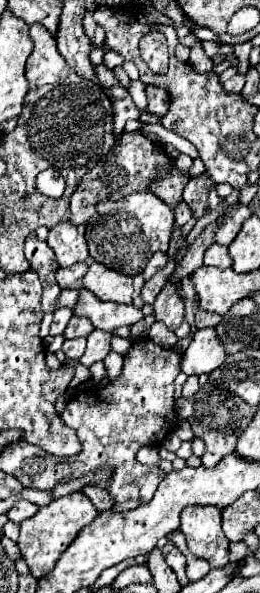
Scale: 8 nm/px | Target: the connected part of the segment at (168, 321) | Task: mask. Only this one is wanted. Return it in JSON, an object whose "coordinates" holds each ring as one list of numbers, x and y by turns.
{"coordinates":[[173,284,163,286,153,302,155,320,163,322,169,330,177,330,185,318,185,304]]}

